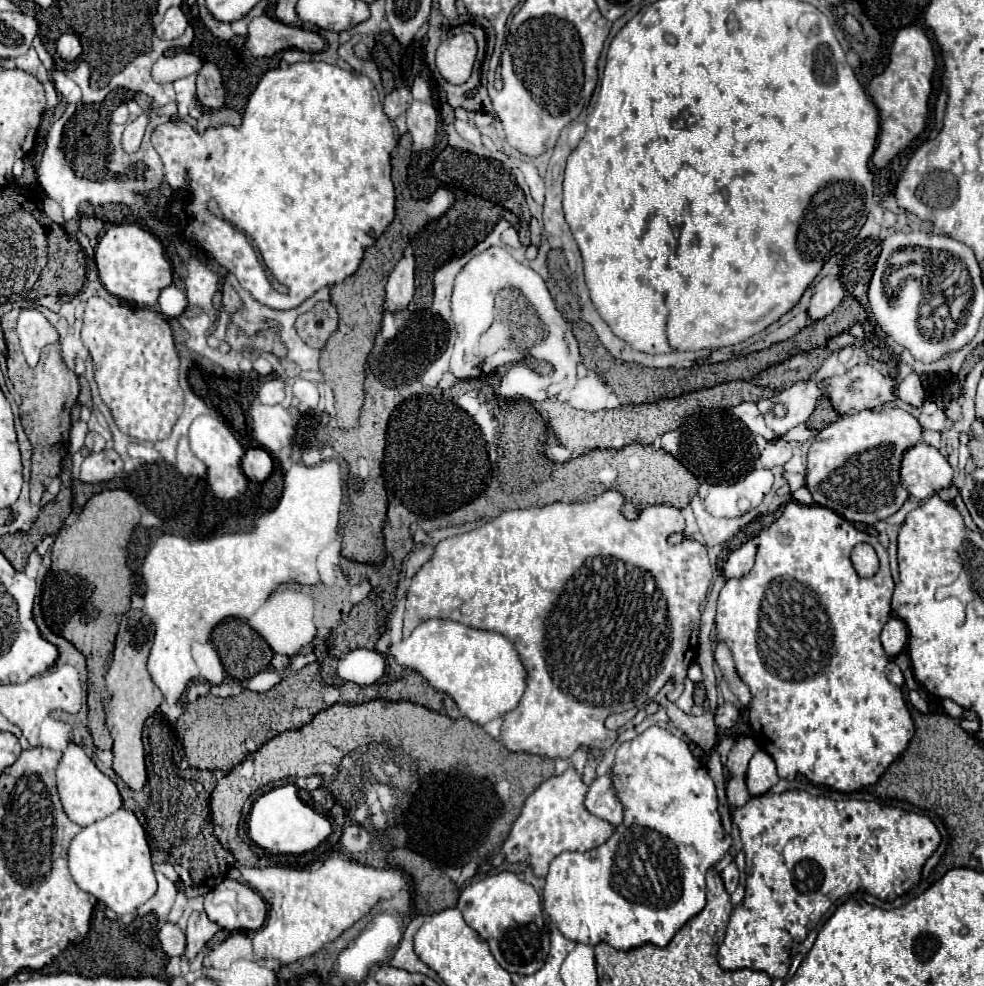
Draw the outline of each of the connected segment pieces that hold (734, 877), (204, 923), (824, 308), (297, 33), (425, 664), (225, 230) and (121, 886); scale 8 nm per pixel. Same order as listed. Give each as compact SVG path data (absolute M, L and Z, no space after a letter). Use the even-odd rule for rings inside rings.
M731 862L731 864L721 872L721 878L723 878L725 890L727 890L729 894L733 894L733 892L735 892L735 888L737 888L737 882L739 882L739 872L737 872L735 862Z
M193 912L187 922L187 948L185 948L185 958L193 960L197 952L213 938L213 934L219 930L217 924L213 924L205 912Z
M835 276L821 278L821 282L815 286L811 306L809 306L811 320L821 320L827 314L831 314L845 296L847 296L847 290L843 288L839 278L835 278Z
M257 16L249 24L245 46L253 56L273 56L287 48L297 48L303 52L321 52L325 40L317 32L287 26L277 20L271 20L269 16Z
M425 620L409 638L389 646L397 664L417 670L435 690L449 694L461 714L475 724L485 724L513 710L525 692L525 666L513 644L497 634L467 628L451 620Z
M282 60L278 67L263 74L263 78L259 80L257 88L249 96L249 102L247 102L245 112L243 112L243 124L241 126L231 126L231 124L211 126L211 128L207 128L201 134L185 120L169 120L169 122L165 122L165 124L161 124L161 126L157 126L153 130L151 142L153 142L155 150L159 152L163 164L165 164L165 170L167 170L165 178L167 178L167 184L169 184L171 192L179 192L185 186L185 176L189 176L189 188L187 188L189 190L189 200L185 204L179 202L177 198L163 200L171 220L183 228L183 236L189 242L199 244L227 273L235 274L239 284L247 292L251 292L251 296L257 302L261 302L261 304L276 310L297 308L309 296L313 296L319 288L339 284L345 278L349 278L351 274L355 274L355 270L361 264L365 248L371 246L385 232L385 228L389 226L389 222L395 216L395 192L393 192L393 182L391 182L391 164L389 164L389 160L391 160L391 150L395 148L397 142L393 138L391 120L383 112L383 106L379 102L379 94L377 94L373 82L367 76L363 76L363 74L355 74L353 76L351 72L341 70L335 64L327 64L327 62L299 62L299 64L289 65ZM181 208L185 208L185 212L190 217L187 226L185 226L185 220L181 220ZM267 270L275 278L275 280L272 280L274 288L271 286L271 282L269 282L270 277ZM279 282L289 288L287 294L282 294L285 291L282 290L283 287Z
M123 808L91 826L85 826L73 838L73 842L69 846L69 872L81 890L85 890L97 898L98 903L105 908L104 912L106 909L110 909L120 920L121 916L125 914L138 916L137 908L141 904L145 904L157 892L157 880L155 880L153 864L151 864L151 850L149 850L149 844L145 838L145 830L133 812L127 812Z

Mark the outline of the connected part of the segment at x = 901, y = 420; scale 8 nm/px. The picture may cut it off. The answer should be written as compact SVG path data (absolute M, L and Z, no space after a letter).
M901 408L863 410L851 416L843 416L841 420L829 424L819 432L819 436L813 440L809 450L807 488L813 494L813 500L825 508L835 510L839 516L843 516L849 522L875 524L895 514L909 498L897 476L897 468L901 466L901 452L905 452L909 444L921 442L921 432L923 428L917 422L917 418Z

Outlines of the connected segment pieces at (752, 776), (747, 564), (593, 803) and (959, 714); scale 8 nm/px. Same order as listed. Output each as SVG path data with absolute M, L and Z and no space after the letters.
M757 750L749 762L747 770L747 788L751 796L761 796L769 792L779 782L779 776L775 772L775 762L767 752Z
M749 538L739 550L735 550L727 558L727 562L723 566L725 576L727 578L741 578L741 576L745 576L753 568L755 554L757 554L757 542L753 538Z
M599 776L595 778L589 788L587 796L583 800L585 810L589 810L593 816L607 820L609 824L617 826L623 820L623 808L621 802L617 800L617 794L613 792L613 784L609 784L609 776Z
M939 699L944 711L951 717L962 720L964 718L964 710L950 699Z

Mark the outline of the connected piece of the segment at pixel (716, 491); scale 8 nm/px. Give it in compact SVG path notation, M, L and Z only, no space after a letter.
M755 468L745 480L731 486L709 486L703 498L703 508L711 516L735 518L761 504L773 486L773 474L765 468Z

